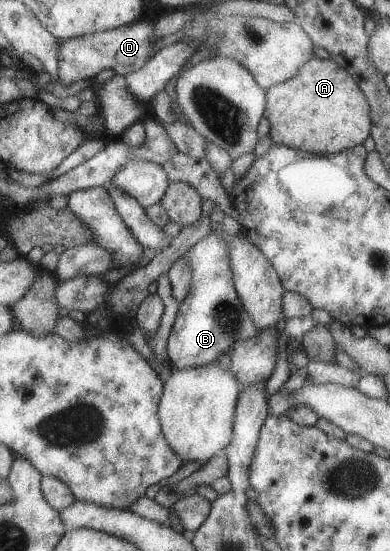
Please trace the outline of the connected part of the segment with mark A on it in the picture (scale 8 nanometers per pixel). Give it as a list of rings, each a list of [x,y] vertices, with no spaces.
[[[314,55],[300,67],[295,77],[272,85],[267,90],[266,98],[267,105],[263,116],[270,123],[269,135],[275,145],[285,145],[314,154],[333,155],[363,144],[370,135],[371,108],[367,97],[363,95],[354,77],[333,60]]]

